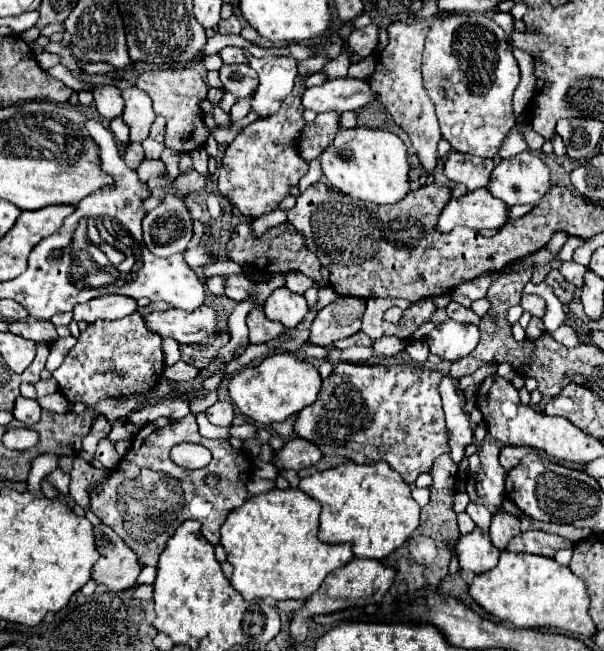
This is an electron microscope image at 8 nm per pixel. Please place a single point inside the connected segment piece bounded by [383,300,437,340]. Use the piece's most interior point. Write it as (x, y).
(418, 313)

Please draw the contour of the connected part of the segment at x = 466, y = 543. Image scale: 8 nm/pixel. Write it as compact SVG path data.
M479 528L461 536L455 550L457 550L461 570L469 570L473 574L481 574L497 566L499 560L499 550L493 548L489 534Z

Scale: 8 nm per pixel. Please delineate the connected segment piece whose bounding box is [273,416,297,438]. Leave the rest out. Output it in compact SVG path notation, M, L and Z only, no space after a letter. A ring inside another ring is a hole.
M291 416L289 420L281 422L281 424L273 424L273 430L281 436L281 438L291 438L293 436L293 424L295 424L297 416Z

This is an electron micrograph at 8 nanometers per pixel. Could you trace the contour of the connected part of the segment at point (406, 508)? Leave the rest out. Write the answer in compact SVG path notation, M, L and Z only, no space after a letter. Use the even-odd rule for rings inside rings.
M385 460L371 466L345 462L325 472L315 472L299 482L299 490L323 506L319 540L327 544L351 544L357 558L381 560L389 556L419 526L419 506L411 496L411 488Z

